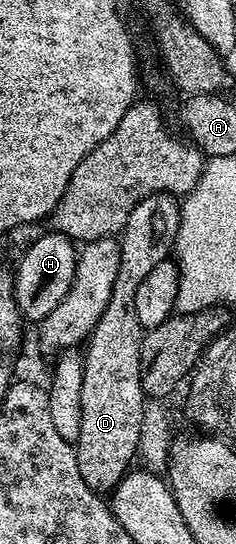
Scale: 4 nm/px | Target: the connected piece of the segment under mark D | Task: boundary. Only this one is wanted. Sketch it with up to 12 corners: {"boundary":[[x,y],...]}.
{"boundary":[[151,194],[118,239],[85,343],[81,480],[110,495],[145,407],[137,288],[174,251],[180,199]]}

